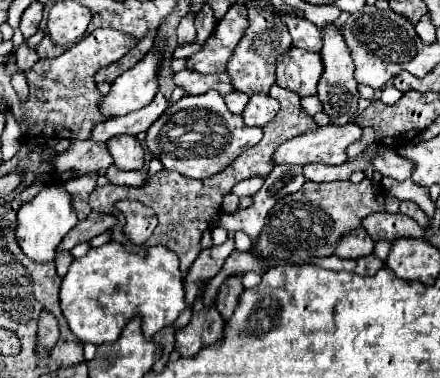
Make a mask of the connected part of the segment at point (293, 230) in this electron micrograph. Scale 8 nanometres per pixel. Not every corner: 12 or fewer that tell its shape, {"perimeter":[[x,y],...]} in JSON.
{"perimeter":[[306,181],[268,213],[262,257],[334,255],[384,187]]}

